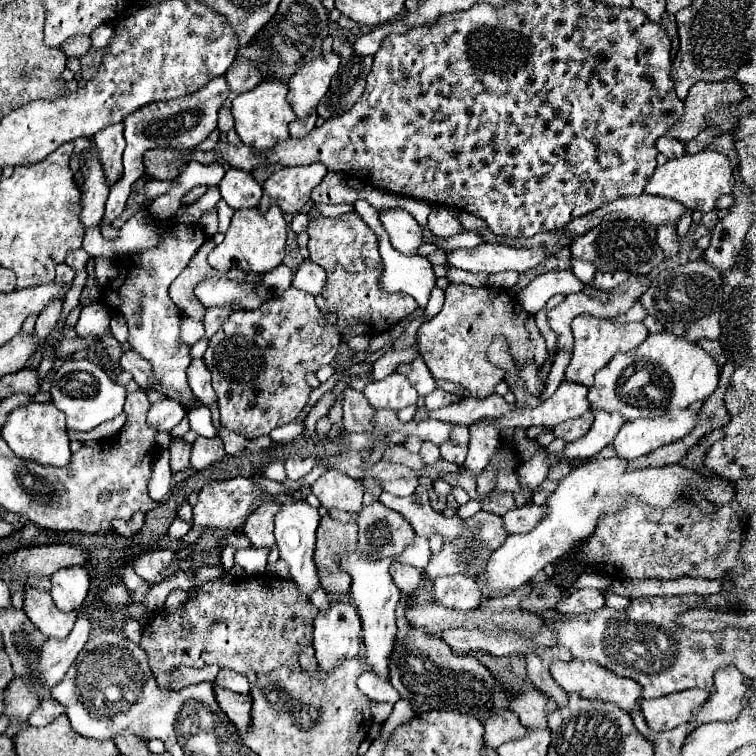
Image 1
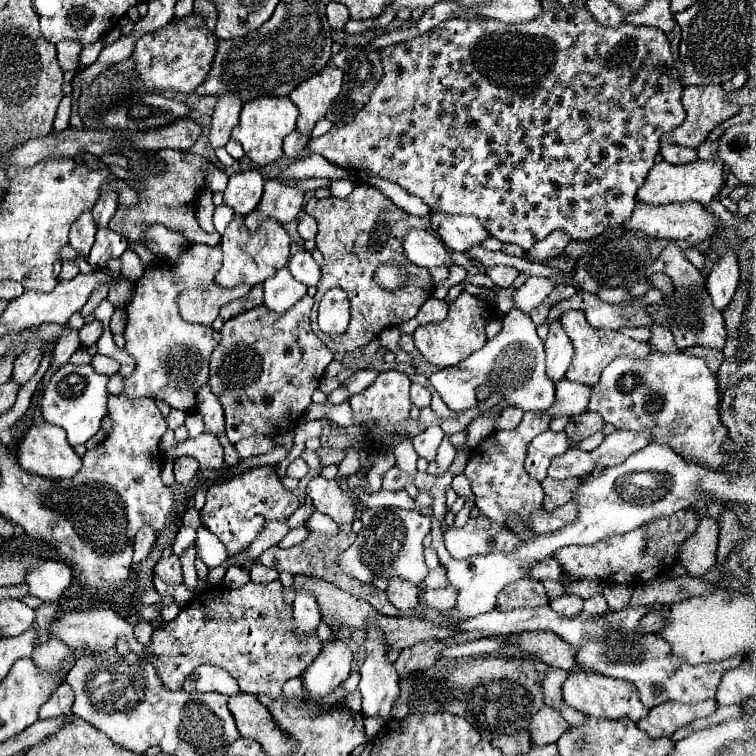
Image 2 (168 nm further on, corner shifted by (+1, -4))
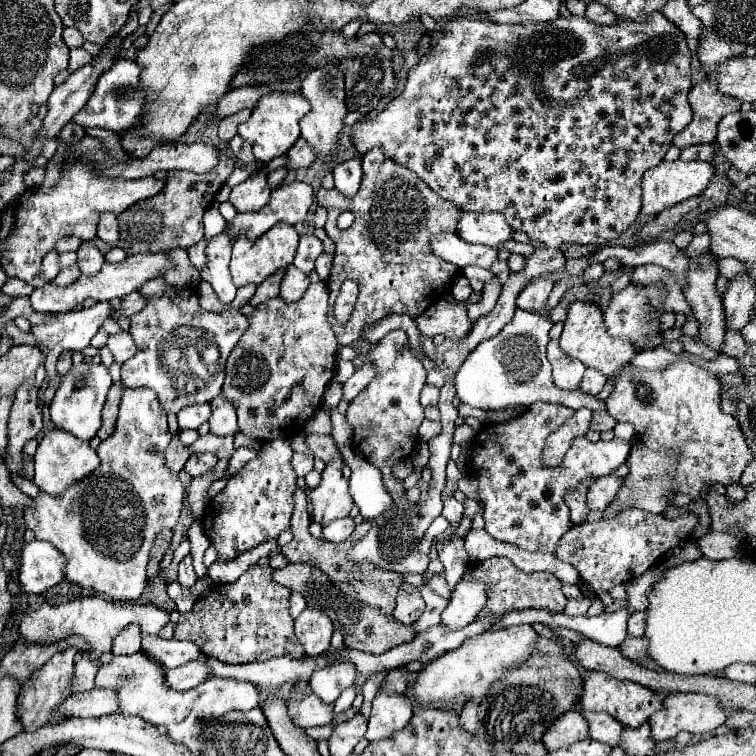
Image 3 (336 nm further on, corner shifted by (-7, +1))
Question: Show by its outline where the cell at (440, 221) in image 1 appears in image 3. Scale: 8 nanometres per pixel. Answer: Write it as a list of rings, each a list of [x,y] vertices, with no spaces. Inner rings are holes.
[[[468,213],[460,215],[458,237],[466,243],[484,243],[498,247],[512,239],[514,229],[508,225],[502,213]]]

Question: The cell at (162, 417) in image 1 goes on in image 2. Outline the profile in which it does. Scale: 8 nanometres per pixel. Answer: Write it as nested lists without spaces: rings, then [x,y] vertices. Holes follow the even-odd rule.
[[[170,410],[170,414],[166,416],[168,430],[176,430],[178,426],[182,426],[182,424],[184,424],[184,418],[186,418],[186,412],[180,412],[180,410]]]

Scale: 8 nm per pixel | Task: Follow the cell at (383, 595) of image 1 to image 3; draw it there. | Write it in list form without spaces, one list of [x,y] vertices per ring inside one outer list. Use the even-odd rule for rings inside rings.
[[[380,691],[372,701],[372,713],[368,719],[368,741],[388,739],[394,731],[400,731],[408,725],[412,717],[412,703],[406,695],[388,695]]]

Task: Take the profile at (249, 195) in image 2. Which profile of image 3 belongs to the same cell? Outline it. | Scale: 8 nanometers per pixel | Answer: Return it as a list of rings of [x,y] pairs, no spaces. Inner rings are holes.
[[[250,175],[244,183],[236,185],[230,193],[230,203],[238,213],[260,211],[270,199],[270,187],[266,185],[264,175]]]

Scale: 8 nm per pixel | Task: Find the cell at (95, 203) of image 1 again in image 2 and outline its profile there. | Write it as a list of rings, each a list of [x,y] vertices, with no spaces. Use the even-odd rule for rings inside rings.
[[[84,210],[70,228],[70,246],[82,254],[88,254],[94,244],[94,234],[96,234],[94,216],[90,210]]]

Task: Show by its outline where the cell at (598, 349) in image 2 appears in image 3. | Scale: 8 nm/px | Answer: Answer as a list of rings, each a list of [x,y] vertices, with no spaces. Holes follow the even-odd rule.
[[[574,301],[568,307],[568,317],[564,321],[564,329],[560,335],[560,349],[570,357],[580,359],[586,367],[596,367],[606,377],[628,365],[628,361],[636,355],[636,349],[632,345],[624,343],[622,339],[612,339],[610,335],[606,335],[600,307],[596,303],[584,301]]]

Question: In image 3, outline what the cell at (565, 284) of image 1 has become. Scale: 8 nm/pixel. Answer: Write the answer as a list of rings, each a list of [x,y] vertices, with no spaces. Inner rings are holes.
[[[536,277],[532,283],[528,283],[520,295],[516,297],[516,307],[524,311],[546,311],[548,305],[548,295],[554,287],[554,281],[548,277]]]

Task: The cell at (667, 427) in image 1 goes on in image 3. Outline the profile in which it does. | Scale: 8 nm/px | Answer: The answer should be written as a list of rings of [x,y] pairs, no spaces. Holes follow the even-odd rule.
[[[540,401],[540,403],[530,405],[522,415],[518,415],[510,421],[490,423],[478,431],[478,435],[474,439],[474,453],[470,453],[470,465],[468,467],[470,467],[470,475],[474,475],[474,479],[478,481],[478,487],[480,487],[480,499],[484,503],[486,531],[494,539],[518,545],[526,551],[554,553],[562,535],[572,527],[572,521],[570,521],[570,515],[566,513],[566,503],[564,503],[566,491],[572,491],[578,483],[586,481],[588,477],[598,479],[598,477],[610,475],[630,455],[632,445],[626,441],[620,441],[620,439],[602,441],[600,439],[600,441],[592,443],[584,435],[580,435],[580,437],[574,437],[570,449],[562,457],[560,467],[544,467],[542,451],[544,451],[546,435],[556,431],[572,415],[574,415],[574,409],[570,409],[570,407],[564,407],[560,403],[542,403]]]

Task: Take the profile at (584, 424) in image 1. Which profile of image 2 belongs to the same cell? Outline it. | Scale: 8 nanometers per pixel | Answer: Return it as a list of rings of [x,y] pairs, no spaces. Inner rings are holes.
[[[584,412],[580,416],[570,418],[570,422],[566,424],[566,434],[572,442],[580,442],[592,436],[594,432],[600,432],[602,426],[604,426],[604,420],[596,416],[596,412]]]

